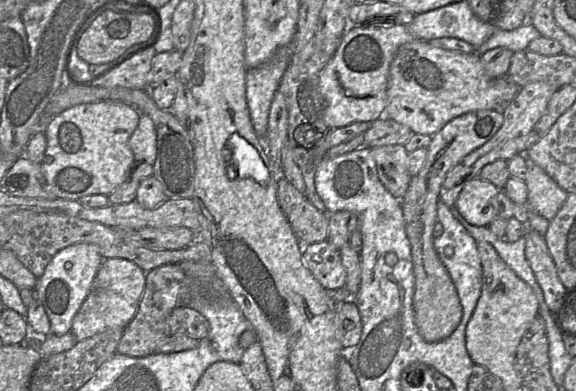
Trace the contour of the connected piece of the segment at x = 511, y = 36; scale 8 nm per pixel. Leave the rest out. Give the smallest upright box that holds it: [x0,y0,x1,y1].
[476,22,541,55]

